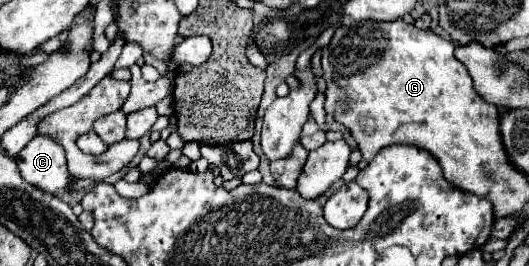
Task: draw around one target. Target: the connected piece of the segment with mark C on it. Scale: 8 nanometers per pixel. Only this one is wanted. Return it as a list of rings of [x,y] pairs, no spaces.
[[[33,137],[27,147],[19,151],[17,165],[21,169],[21,177],[45,193],[59,195],[67,189],[69,171],[65,151],[59,149],[51,137]]]

